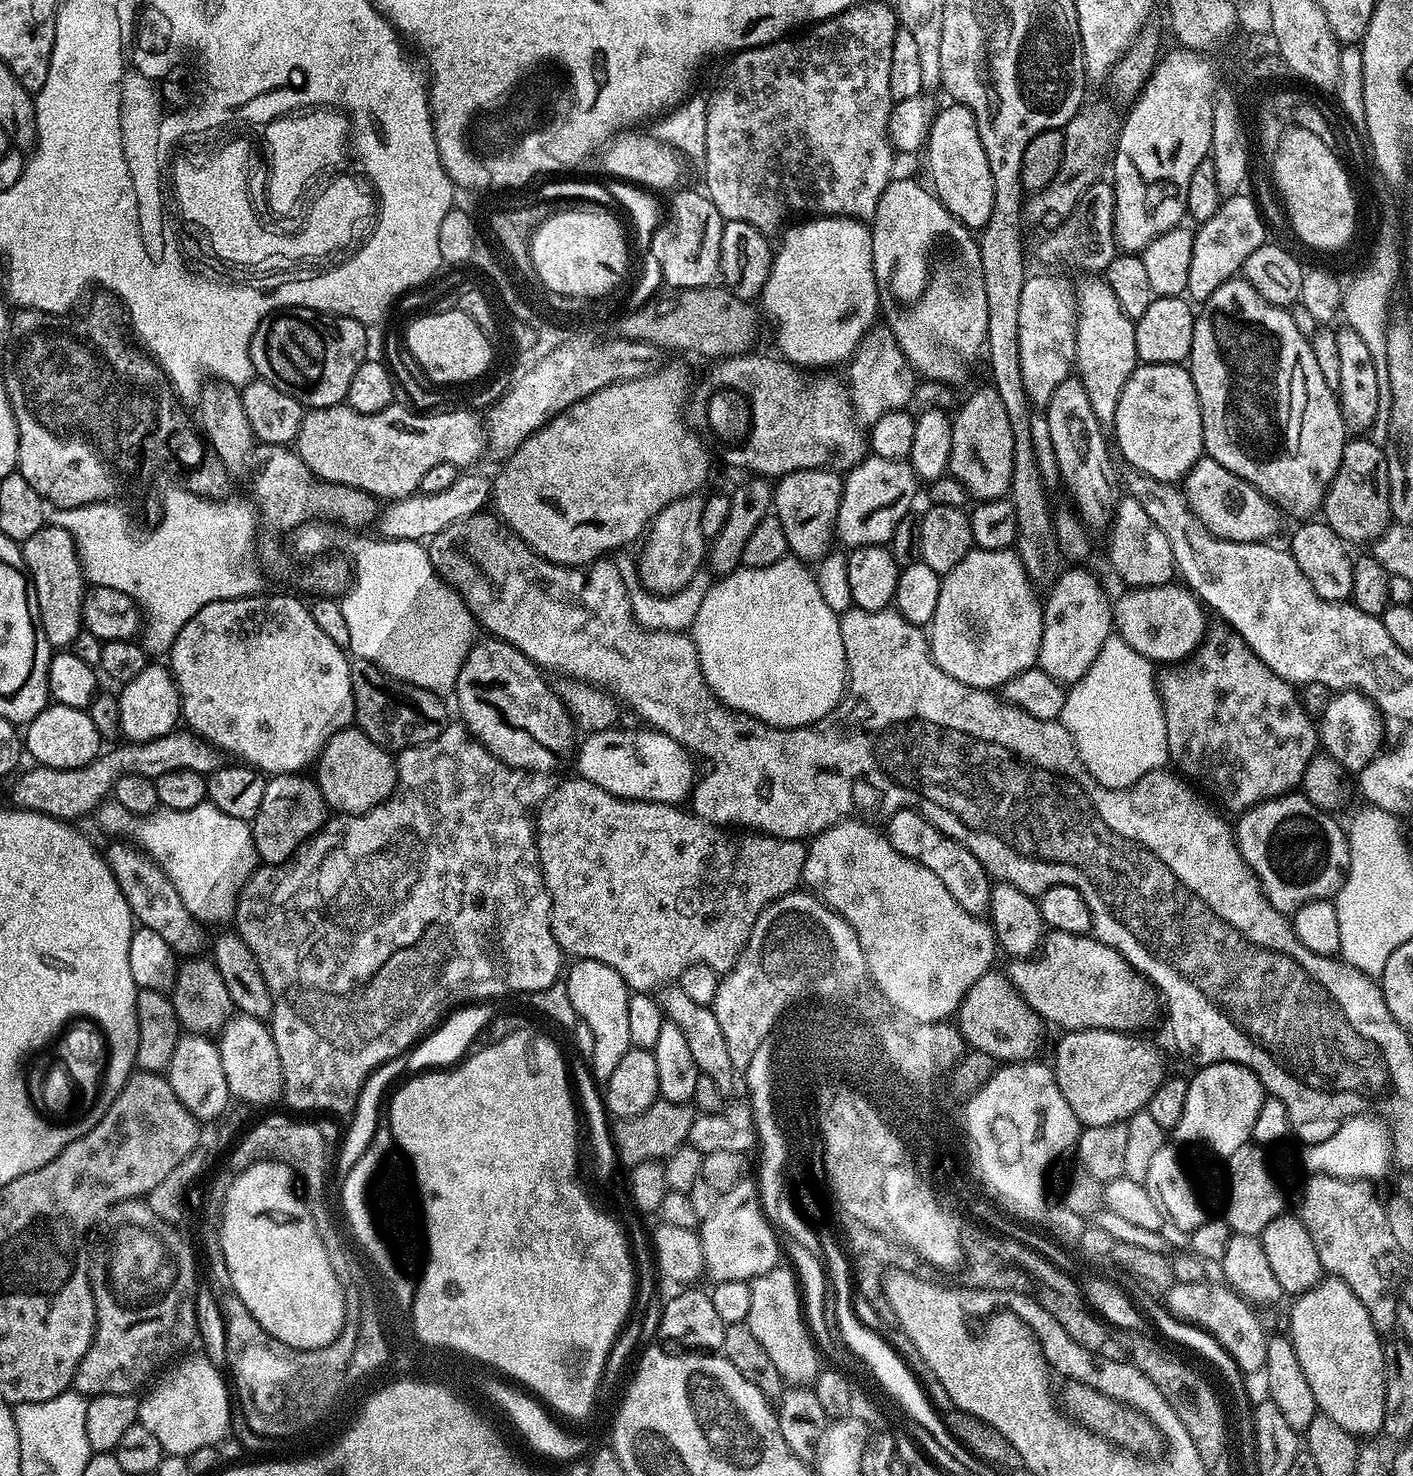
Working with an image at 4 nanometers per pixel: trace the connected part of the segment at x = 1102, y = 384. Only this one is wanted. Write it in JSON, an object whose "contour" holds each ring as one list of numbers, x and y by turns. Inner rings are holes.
{"contour":[[1084,278,1078,284,1078,317,1076,320,1075,371,1094,409,1094,418,1101,426,1115,425,1118,414,1118,398,1122,398,1122,386,1138,366,1134,334,1136,325,1118,306,1114,290,1100,278]]}

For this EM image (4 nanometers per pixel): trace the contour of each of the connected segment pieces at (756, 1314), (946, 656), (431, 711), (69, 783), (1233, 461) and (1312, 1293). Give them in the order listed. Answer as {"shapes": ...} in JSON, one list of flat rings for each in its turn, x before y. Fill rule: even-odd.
{"shapes":[[[778,1266,751,1281,750,1314,746,1321,750,1334,758,1338,762,1350,770,1354,770,1362,778,1369,778,1374,789,1385,808,1386,813,1383,822,1369,818,1345,808,1330,802,1293,798,1277,791,1267]],[[976,548,968,552,966,558,962,558,962,562,958,562,958,566,954,566,954,570,943,573,940,589,938,590,938,606,934,606,934,618,930,627,927,629,928,639,932,646,932,657,937,666,950,678,954,678,958,682,962,682,971,688,982,688,985,690,999,689,1007,680,1014,678,1018,674,1025,672,1027,668,1037,667,1040,658,1040,647,1042,646,1042,626,1044,625,1044,610,1041,601,1036,601,1034,593,1034,585,1028,579,1026,570,1022,566,1019,556,1015,551,1003,548,1002,550,986,550,985,548]],[[353,659,350,663,350,682,354,694,355,723,360,731,365,732,378,746,389,750,399,750,425,744,434,738,438,738,438,734,442,734,442,730,450,723,448,708,444,705,445,701,435,692,422,690,418,686,394,678,389,672,384,672,377,664]],[[173,730,162,738,141,744,120,742,117,748,109,752,108,749,101,751,99,756,81,768,32,766,29,772,21,771,15,777,17,780,12,784,11,803,22,812,37,812,53,816,56,820,76,822,79,816,91,817,115,793,117,782,127,776,141,776,156,781,170,770,194,770,207,774,221,767,221,764,221,753,207,741,187,730]],[[1233,278,1222,286,1218,286,1218,290,1214,290,1214,294,1210,294,1210,298,1205,300,1199,311,1195,313,1195,318,1192,353,1188,356,1187,363,1190,365,1194,390,1198,394,1200,403,1202,438,1207,459,1226,466,1226,470,1230,470,1230,474,1238,474,1238,478,1250,482,1250,486,1257,488,1268,500,1273,500,1290,516,1292,514,1304,516,1300,518,1311,517,1308,515,1315,508,1317,511,1323,505,1324,496,1328,492,1328,487,1332,485,1334,474,1342,462,1342,450,1349,439,1350,432,1344,423,1344,415,1340,409,1337,393,1332,392,1326,386,1326,381,1322,378,1321,371,1318,370,1317,359,1314,356,1309,337,1304,336,1302,330,1298,330,1298,326,1294,326,1294,318,1289,309,1279,308,1266,302,1266,298,1262,298,1262,294,1258,294,1258,290,1254,290,1254,286,1250,286,1248,281,1243,278]],[[1336,1276,1321,1279,1293,1300,1286,1332,1298,1354,1298,1366,1314,1390,1317,1409,1357,1438,1379,1433,1386,1410,1384,1345,1366,1306]]]}

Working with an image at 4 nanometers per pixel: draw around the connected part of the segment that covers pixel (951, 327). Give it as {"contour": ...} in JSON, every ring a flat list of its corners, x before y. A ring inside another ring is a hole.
{"contour":[[894,178,886,186,878,200,876,212,870,218,872,230,872,265,874,266,874,278,880,291,880,307,882,309,883,323,892,331,902,354,910,362,910,366,924,380,932,380,934,383,945,386,964,384,972,376,972,371,982,364,982,357,986,352,988,342,988,330,986,328,986,282,982,278,982,254,977,237,961,222,950,214,950,210,936,197,935,191,923,188,916,180,900,180]]}

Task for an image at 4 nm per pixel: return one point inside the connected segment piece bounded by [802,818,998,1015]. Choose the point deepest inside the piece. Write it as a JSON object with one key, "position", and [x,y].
{"position":[935,951]}

